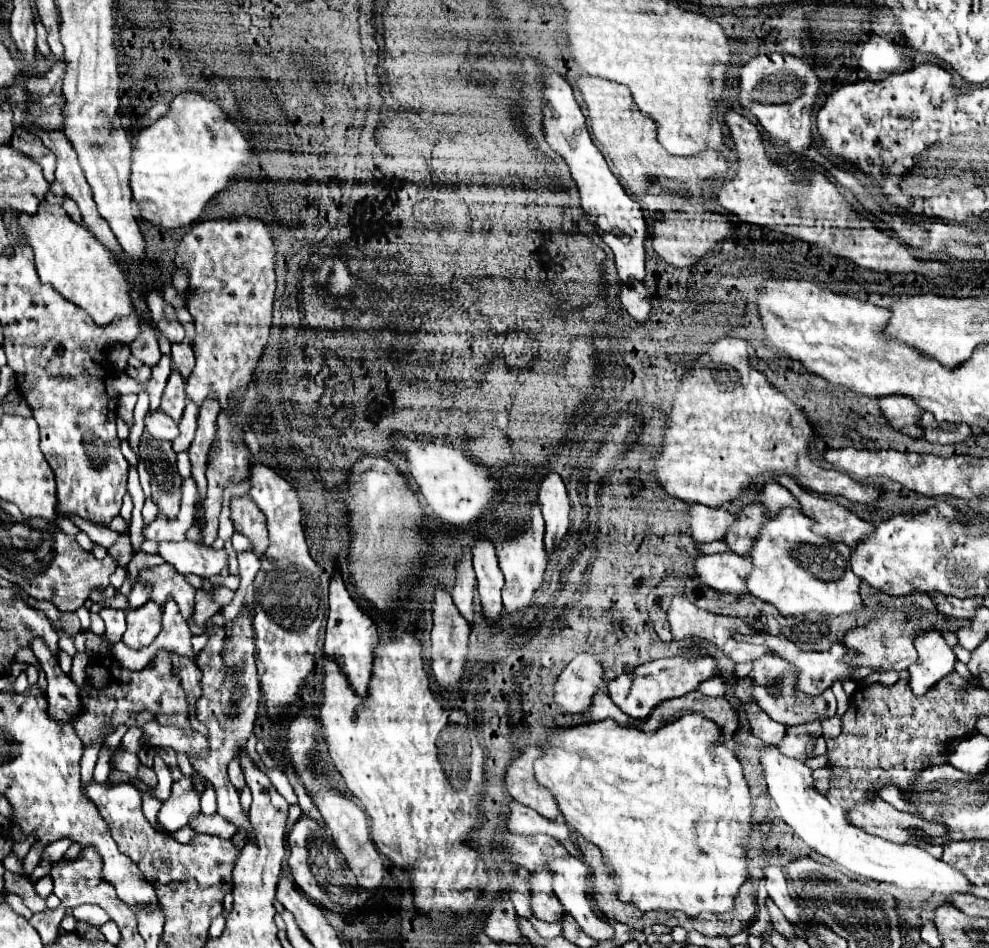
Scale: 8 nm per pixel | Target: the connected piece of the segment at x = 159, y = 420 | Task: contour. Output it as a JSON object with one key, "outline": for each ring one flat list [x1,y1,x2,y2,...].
{"outline":[[158,408,158,410,148,410,148,414,146,414,146,418,144,418,144,424,146,424,148,432,150,432,154,438,174,440,174,438,180,434,176,422,172,422,172,418,168,418,160,408]]}

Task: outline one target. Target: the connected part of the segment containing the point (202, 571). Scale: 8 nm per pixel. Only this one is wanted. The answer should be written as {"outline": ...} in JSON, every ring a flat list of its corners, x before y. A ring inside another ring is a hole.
{"outline":[[188,539,158,542,158,554,179,574,198,574,202,578,220,574,220,570,228,564,226,550,214,550]]}

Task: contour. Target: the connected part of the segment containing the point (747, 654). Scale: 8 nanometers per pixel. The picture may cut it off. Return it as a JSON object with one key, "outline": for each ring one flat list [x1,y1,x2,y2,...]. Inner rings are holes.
{"outline":[[736,641,736,653,733,652,729,656,736,663,743,663,753,662,766,654,770,654,770,650,766,646]]}

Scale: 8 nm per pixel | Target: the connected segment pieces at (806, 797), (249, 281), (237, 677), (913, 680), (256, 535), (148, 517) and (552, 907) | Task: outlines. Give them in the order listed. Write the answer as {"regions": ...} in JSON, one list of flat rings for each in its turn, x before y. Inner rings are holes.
{"regions":[[[766,746,760,750,760,766,762,776,768,786,770,798,776,802,780,810,780,818,816,852,836,862,842,870,864,876,868,880,894,884,904,890,928,890,936,894,972,894,972,882,964,878,958,870,948,866,942,860,936,860,926,850,908,846,908,844,894,844,882,840,878,836,870,836,868,832,852,826,848,822,846,810,840,806,832,806,826,796,818,794,812,788,812,770,796,760,784,756,778,746]],[[256,218,238,220,210,220,190,228,182,238,176,252,176,266,188,270,188,310,194,316,196,336,194,354,196,368,188,378,186,396,200,408,208,394,214,394,224,412,230,412,230,396,244,392,254,378,256,364,264,352,270,326,272,326,272,302,274,302,274,244,268,224]],[[242,604,240,618,234,620,232,636,226,638,226,630,206,622,204,632,210,634,210,642,196,656,196,664,202,670,202,698,198,700,200,718,208,728,210,750,204,758,190,758,196,772,212,782,218,796,218,814,232,822,236,828,244,828,252,838,252,826,246,812,240,806,240,794,228,780,228,762,238,754,238,750,248,742,254,720,258,718,260,702,260,682,256,672,256,646,254,646,254,628,252,628,252,608]],[[920,630,914,638,914,646,918,660,908,666,908,684,916,696,922,696,954,670,956,654,936,630]],[[240,496,230,500,232,522,236,532,242,532,252,544,254,552,260,556,268,548,268,530,264,514,254,506,250,496]],[[152,498,146,499,144,507,142,509,142,515,144,518,144,525,147,526,154,518,156,518,159,510,156,504,153,502]],[[532,876,530,892,532,892,532,914,534,914,534,918,548,920,548,922,560,922,560,918,562,918,562,904,552,894,552,890,550,888,536,890,534,888,534,876]]]}

